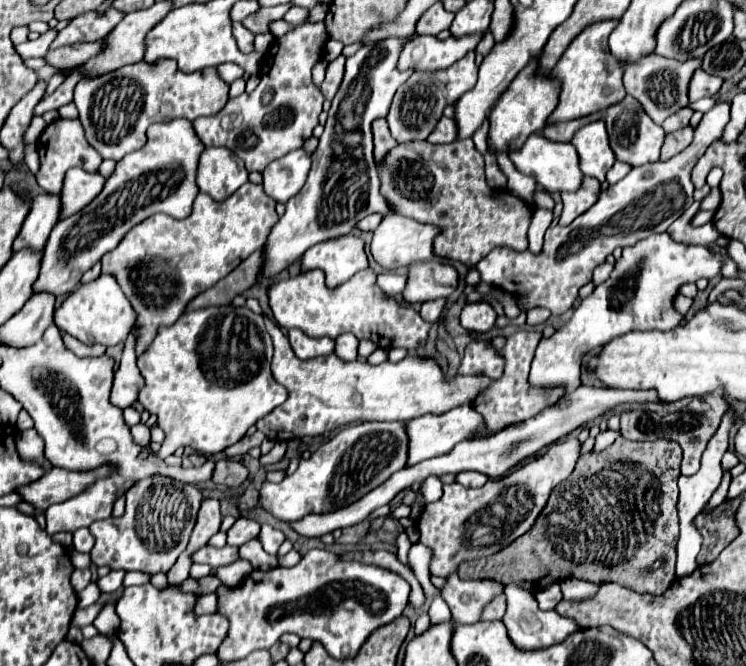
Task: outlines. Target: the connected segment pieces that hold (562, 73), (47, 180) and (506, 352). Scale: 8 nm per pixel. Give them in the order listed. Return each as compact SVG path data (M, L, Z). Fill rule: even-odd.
M617 20L591 24L569 44L565 54L557 62L557 66L551 70L551 78L561 82L561 94L559 94L559 104L549 116L547 124L581 118L581 116L605 110L611 104L625 98L625 88L621 80L623 70L617 58L613 58L613 54L609 52L609 44L607 44L607 38L615 26L617 26Z
M57 118L55 122L51 122L41 138L37 140L37 152L41 158L41 168L37 172L37 182L41 188L45 188L49 194L59 194L61 192L61 184L63 184L63 176L69 168L79 166L85 168L87 172L97 172L99 164L101 164L101 156L97 154L97 150L87 142L85 134L83 134L83 126L79 118L67 120L67 118Z
M519 330L507 338L507 344L505 348L501 350L501 354L505 356L505 372L503 376L493 382L485 392L481 392L477 396L477 400L473 402L473 408L477 412L483 414L489 430L503 430L505 426L509 424L515 424L515 422L523 422L523 420L529 420L531 416L539 414L543 408L555 404L563 394L561 390L533 390L527 382L527 376L529 376L529 364L533 360L533 353L542 338L542 334L536 331Z

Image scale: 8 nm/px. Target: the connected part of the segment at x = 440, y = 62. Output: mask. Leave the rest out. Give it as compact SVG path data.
M413 32L407 38L409 40L405 42L405 46L401 50L397 68L415 70L415 72L437 72L437 70L449 68L453 62L463 58L467 52L475 50L477 42L483 36L481 34L463 36L463 38L449 36L447 40L439 40L435 36Z

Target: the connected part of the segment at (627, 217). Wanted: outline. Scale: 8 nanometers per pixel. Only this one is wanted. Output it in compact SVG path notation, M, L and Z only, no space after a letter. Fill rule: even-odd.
M719 102L713 110L705 112L699 126L695 128L693 142L673 156L671 160L657 160L649 166L633 168L623 180L605 188L591 210L575 218L569 226L553 226L545 234L543 252L539 256L529 250L517 252L513 248L491 250L475 268L481 274L481 282L503 288L509 294L525 296L521 310L535 306L549 308L551 314L565 314L581 286L591 282L595 266L605 262L617 246L625 248L651 232L665 232L689 204L693 204L693 182L687 178L687 158L701 158L709 144L719 138L729 122L729 102ZM681 162L681 164L673 164Z

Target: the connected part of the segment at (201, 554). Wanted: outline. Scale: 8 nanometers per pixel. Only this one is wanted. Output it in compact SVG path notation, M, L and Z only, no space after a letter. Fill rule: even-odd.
M203 546L199 552L193 554L195 562L201 564L209 564L213 568L223 566L223 564L231 564L239 558L239 548L233 546L225 546L225 548L213 548L213 546Z

